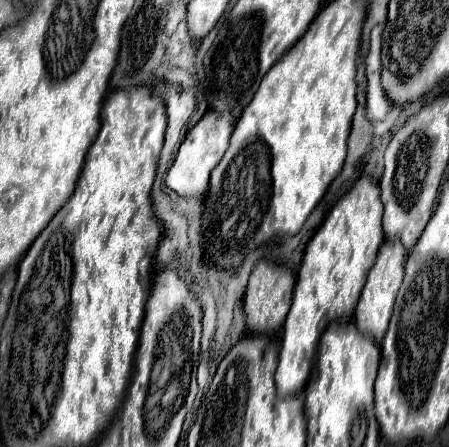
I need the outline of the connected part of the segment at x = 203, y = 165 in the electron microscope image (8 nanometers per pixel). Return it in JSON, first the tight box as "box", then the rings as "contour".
{"box":[166,112,234,196],"contour":[[[206,112],[200,122],[188,130],[184,142],[180,144],[180,150],[176,154],[176,160],[166,176],[166,186],[174,190],[178,196],[202,196],[208,188],[210,172],[216,168],[216,164],[222,160],[224,152],[228,150],[228,140],[234,130],[234,118],[230,114],[216,114]]]}

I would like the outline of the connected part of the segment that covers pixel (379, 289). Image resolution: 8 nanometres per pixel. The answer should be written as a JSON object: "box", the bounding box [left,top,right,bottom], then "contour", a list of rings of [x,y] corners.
{"box":[356,240,406,342],"contour":[[[386,240],[380,246],[376,264],[370,270],[366,284],[362,288],[362,296],[356,306],[356,326],[360,328],[360,332],[370,334],[376,342],[382,342],[382,336],[388,328],[388,322],[392,316],[392,306],[394,306],[396,294],[398,294],[398,288],[400,288],[402,276],[404,276],[404,262],[406,262],[406,250],[402,248],[402,244],[398,240]]]}

